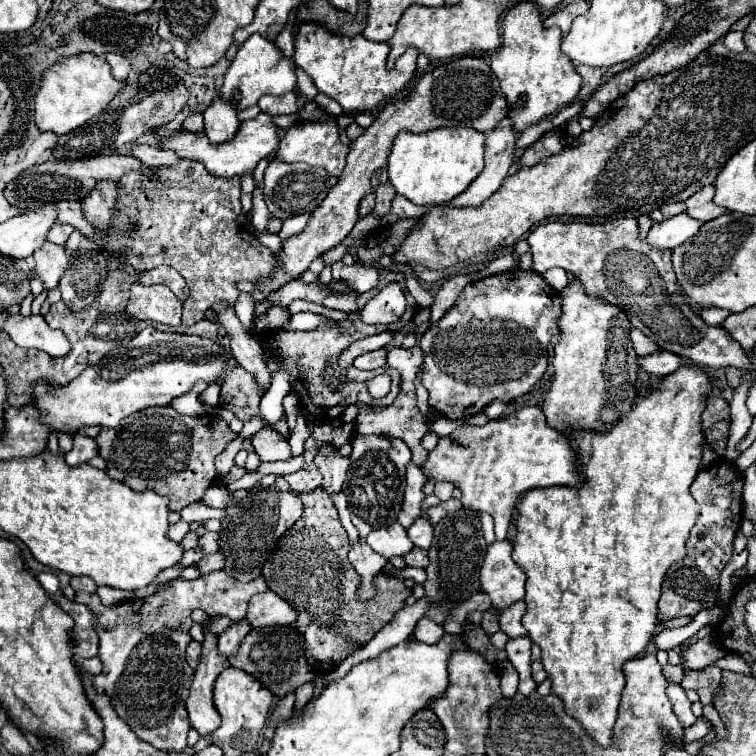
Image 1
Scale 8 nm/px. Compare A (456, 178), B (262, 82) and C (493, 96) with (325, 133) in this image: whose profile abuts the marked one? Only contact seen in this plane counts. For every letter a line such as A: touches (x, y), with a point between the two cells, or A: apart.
A: apart
B: apart
C: touches (345, 162)

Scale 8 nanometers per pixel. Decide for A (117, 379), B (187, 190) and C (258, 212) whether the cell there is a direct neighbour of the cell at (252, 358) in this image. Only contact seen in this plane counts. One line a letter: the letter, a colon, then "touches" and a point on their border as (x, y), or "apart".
A: touches (233, 357)
B: touches (222, 304)
C: apart

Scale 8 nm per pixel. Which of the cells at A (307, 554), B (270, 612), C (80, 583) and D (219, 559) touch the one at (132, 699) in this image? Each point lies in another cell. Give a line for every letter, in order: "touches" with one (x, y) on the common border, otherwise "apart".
A: touches (265, 581)
B: touches (252, 597)
C: touches (86, 591)
D: touches (213, 571)

